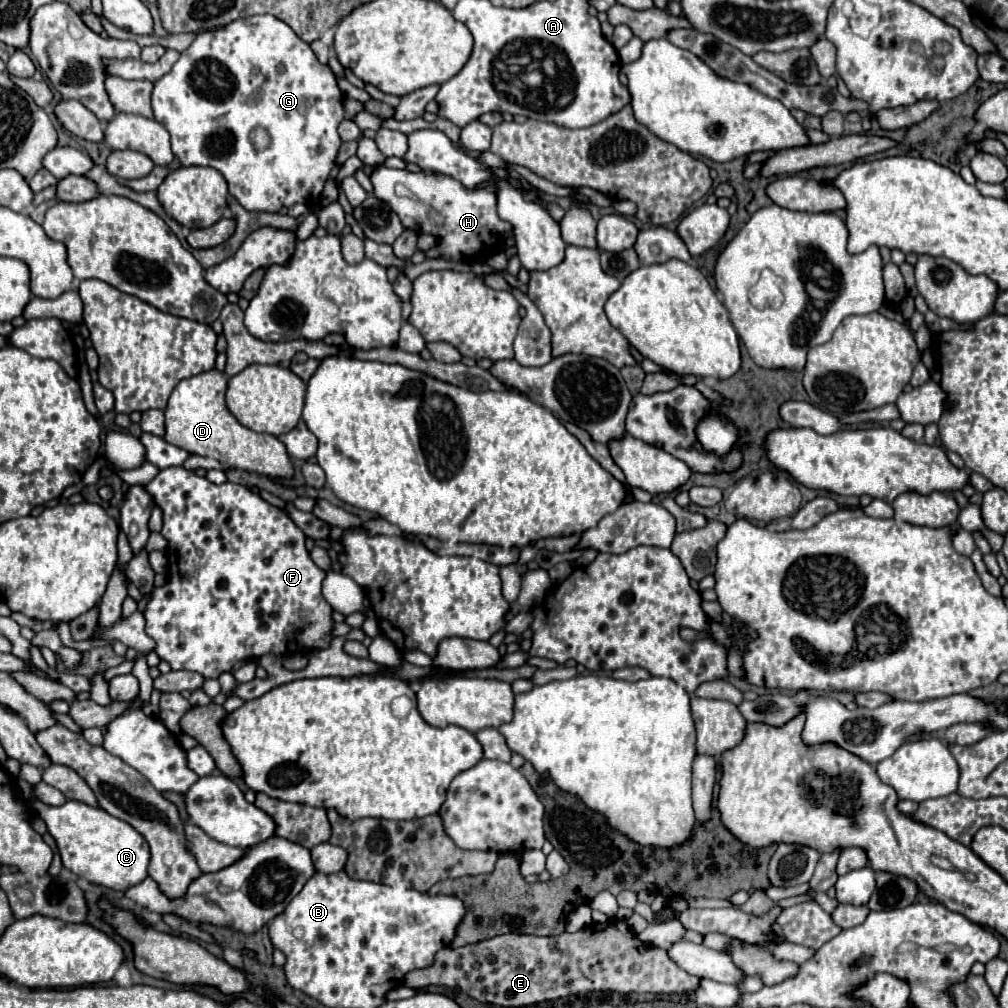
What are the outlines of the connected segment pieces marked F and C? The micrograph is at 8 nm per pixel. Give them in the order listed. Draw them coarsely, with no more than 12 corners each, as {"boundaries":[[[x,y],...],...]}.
{"boundaries":[[[243,484],[147,486],[173,670],[331,642],[305,534]],[[35,800],[63,866],[111,890],[147,878],[131,824],[75,800]]]}

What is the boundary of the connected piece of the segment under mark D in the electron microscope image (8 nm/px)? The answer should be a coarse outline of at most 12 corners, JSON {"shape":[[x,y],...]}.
{"shape":[[217,368],[185,378],[165,440],[229,468],[293,476],[285,446],[225,406]]}

